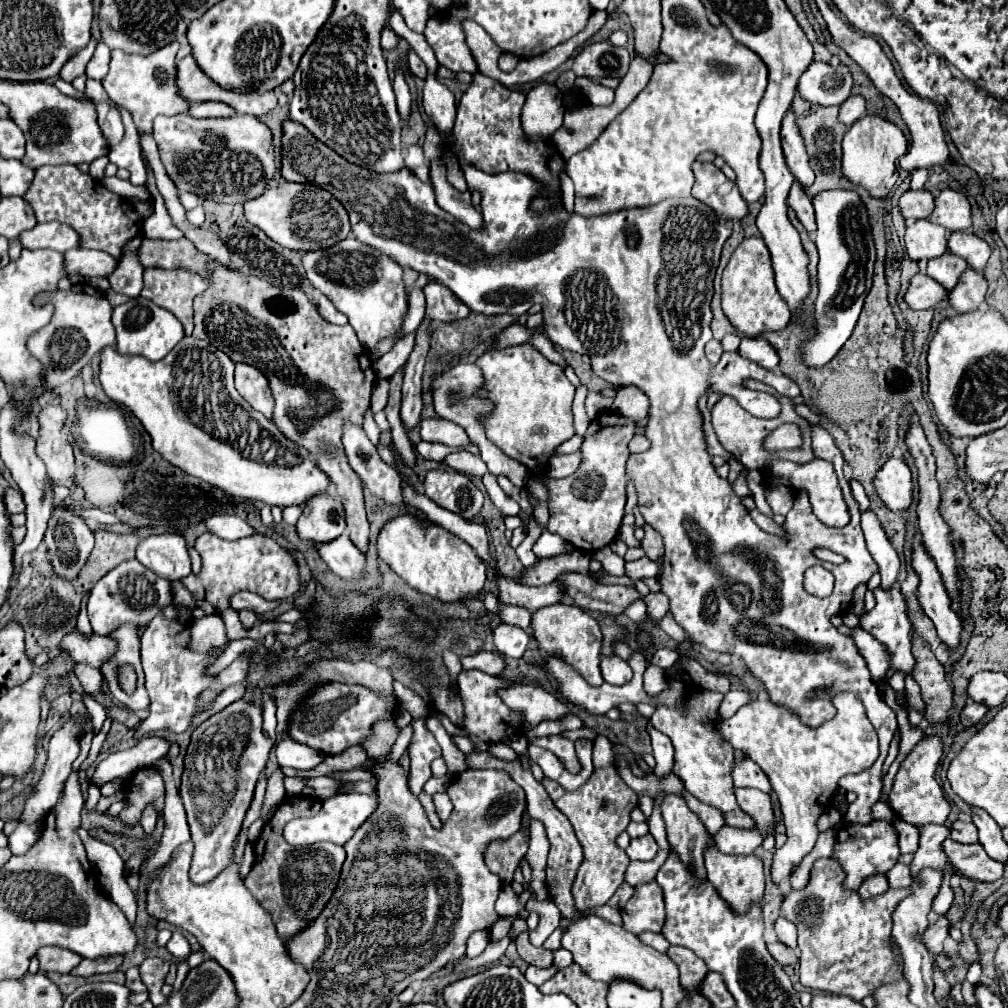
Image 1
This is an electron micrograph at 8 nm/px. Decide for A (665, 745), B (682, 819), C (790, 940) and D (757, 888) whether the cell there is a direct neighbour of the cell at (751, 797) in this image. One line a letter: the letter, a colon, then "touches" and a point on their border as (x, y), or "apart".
A: apart
B: apart
C: apart
D: apart

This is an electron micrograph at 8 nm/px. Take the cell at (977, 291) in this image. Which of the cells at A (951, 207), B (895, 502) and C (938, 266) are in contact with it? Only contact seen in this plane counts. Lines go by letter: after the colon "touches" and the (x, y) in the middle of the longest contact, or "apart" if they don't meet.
A: apart
B: apart
C: touches (959, 278)

